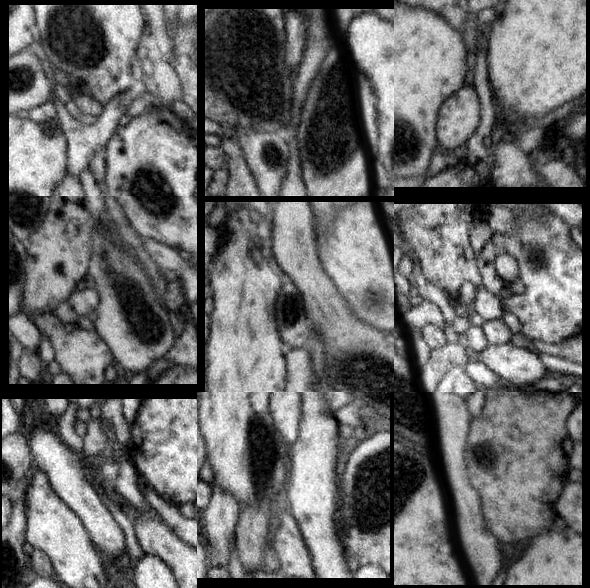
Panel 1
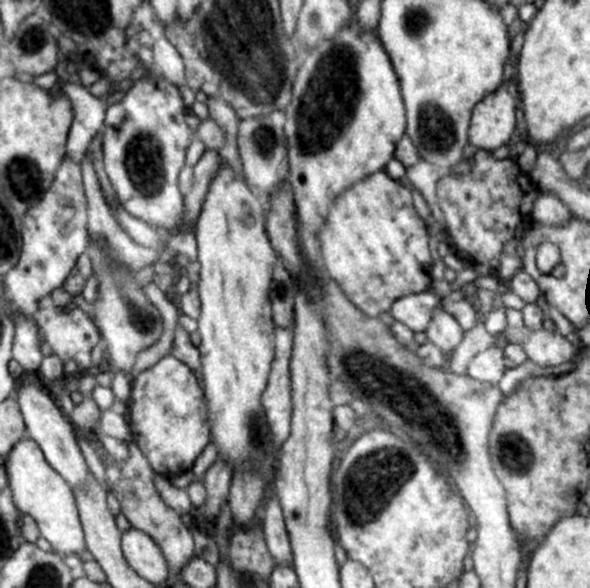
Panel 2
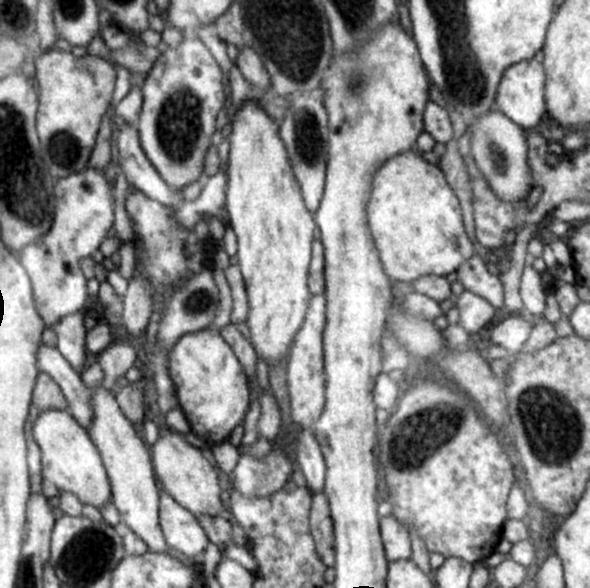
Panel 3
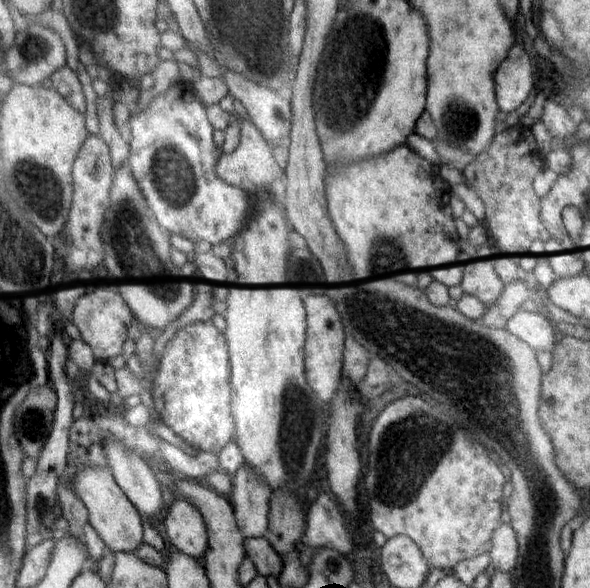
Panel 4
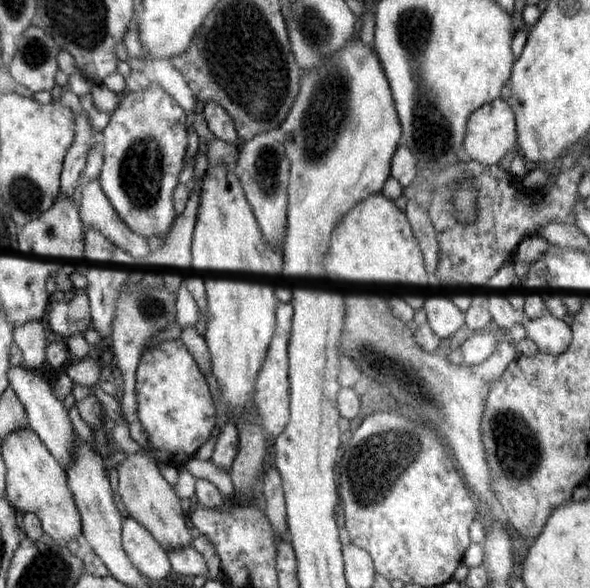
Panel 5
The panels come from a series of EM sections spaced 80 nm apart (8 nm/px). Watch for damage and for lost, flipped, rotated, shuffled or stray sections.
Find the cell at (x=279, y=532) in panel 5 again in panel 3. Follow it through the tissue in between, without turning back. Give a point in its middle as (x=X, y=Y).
(x=308, y=452)

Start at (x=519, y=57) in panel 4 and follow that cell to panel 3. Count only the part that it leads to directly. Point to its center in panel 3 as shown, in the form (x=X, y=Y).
(x=523, y=96)

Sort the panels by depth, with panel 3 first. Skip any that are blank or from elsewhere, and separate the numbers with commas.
3, 5, 2, 1, 4

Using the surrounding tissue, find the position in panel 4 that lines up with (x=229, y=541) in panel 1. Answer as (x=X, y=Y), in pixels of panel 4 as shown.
(x=261, y=506)

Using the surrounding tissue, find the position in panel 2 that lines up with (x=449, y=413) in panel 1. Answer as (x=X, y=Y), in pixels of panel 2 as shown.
(x=483, y=404)

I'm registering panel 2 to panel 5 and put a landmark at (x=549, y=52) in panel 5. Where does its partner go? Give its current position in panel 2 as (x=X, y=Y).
(x=550, y=42)

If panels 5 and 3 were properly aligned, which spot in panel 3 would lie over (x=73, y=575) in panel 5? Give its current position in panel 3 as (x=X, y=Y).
(x=110, y=553)

